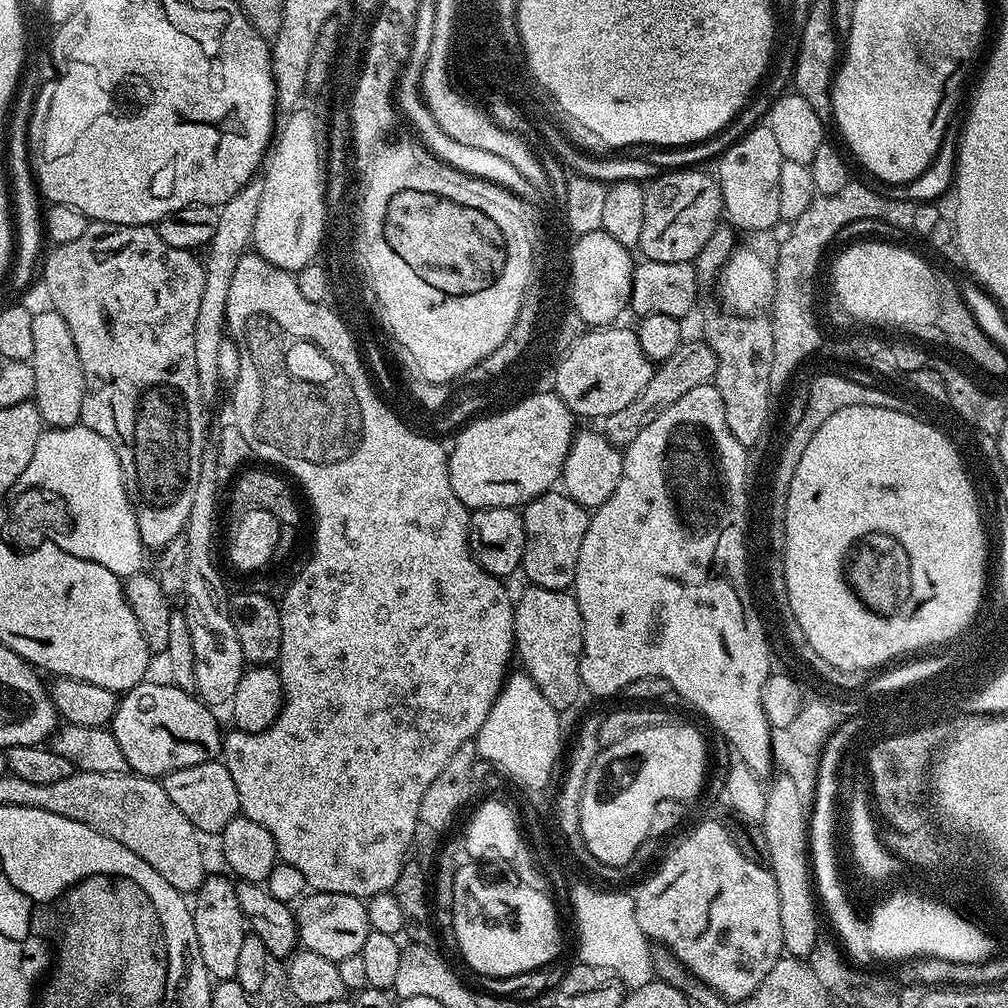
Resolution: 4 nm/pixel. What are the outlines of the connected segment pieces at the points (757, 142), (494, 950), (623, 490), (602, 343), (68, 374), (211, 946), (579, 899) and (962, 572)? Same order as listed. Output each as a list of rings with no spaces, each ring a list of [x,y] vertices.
[[[766,126],[752,128],[715,161],[714,175],[720,184],[723,215],[733,229],[741,233],[768,232],[775,224],[781,223],[778,210],[778,170],[782,170],[783,161],[784,155],[782,150],[778,150],[778,141]]]
[[[475,863],[472,868],[468,868],[466,865],[462,866],[462,870],[456,875],[456,924],[450,932],[452,936],[456,936],[456,944],[460,947],[461,958],[476,971],[476,974],[480,976],[513,976],[522,974],[528,968],[539,968],[542,962],[555,961],[552,959],[556,956],[556,913],[558,913],[558,908],[550,902],[549,895],[539,887],[532,892],[527,892],[524,882],[518,886],[512,886],[509,883],[503,884],[500,880],[488,879],[485,873],[478,870]]]
[[[715,383],[694,386],[687,394],[682,394],[674,406],[666,406],[650,426],[634,438],[623,449],[622,478],[618,478],[618,486],[600,508],[591,513],[586,530],[586,538],[582,538],[582,550],[578,554],[574,595],[578,602],[578,610],[582,614],[582,654],[580,655],[580,683],[583,691],[593,697],[612,696],[623,693],[630,682],[638,682],[638,678],[666,678],[672,684],[673,693],[681,696],[688,704],[693,704],[722,735],[728,744],[737,752],[739,763],[746,765],[751,772],[760,778],[767,777],[772,768],[772,735],[766,714],[762,710],[762,686],[766,686],[768,677],[773,671],[772,660],[768,657],[769,637],[761,630],[752,609],[748,606],[748,596],[744,587],[744,548],[740,548],[740,524],[744,524],[744,503],[740,494],[734,490],[740,488],[740,476],[750,476],[748,456],[745,445],[730,434],[730,426],[726,426],[726,406],[722,406],[722,394],[718,394]]]
[[[596,326],[591,330],[585,330],[555,361],[556,385],[554,385],[554,391],[556,397],[572,411],[573,417],[597,416],[597,418],[603,418],[618,410],[623,410],[633,398],[638,398],[638,394],[642,394],[646,382],[650,382],[654,371],[653,361],[648,360],[646,354],[642,354],[642,346],[638,342],[635,331],[631,327],[620,327]]]
[[[55,310],[47,311],[37,311],[32,317],[34,354],[30,363],[34,370],[34,403],[49,429],[70,428],[80,423],[86,378],[66,320]]]
[[[205,875],[204,885],[195,892],[191,905],[194,934],[198,934],[198,950],[209,977],[216,982],[236,979],[238,958],[246,935],[246,917],[240,905],[237,885],[227,875],[224,876]]]
[[[586,884],[573,885],[570,891],[570,908],[574,910],[576,926],[578,928],[578,954],[579,961],[583,964],[592,965],[595,968],[606,969],[608,972],[619,977],[625,987],[629,989],[645,985],[655,977],[652,966],[651,945],[647,944],[646,938],[640,926],[641,919],[635,899],[629,894],[622,892],[606,892],[592,888]]]
[[[846,406],[846,410],[838,410],[838,414],[826,418],[826,422],[822,422],[822,426],[818,426],[814,438],[810,438],[805,452],[802,453],[802,459],[798,462],[798,470],[794,470],[794,478],[790,482],[790,490],[786,498],[786,510],[784,511],[784,574],[790,610],[798,622],[798,626],[802,626],[802,634],[806,634],[806,642],[810,642],[810,646],[814,646],[816,656],[829,669],[839,670],[841,673],[848,672],[851,668],[879,669],[881,666],[887,665],[887,660],[892,660],[895,656],[900,656],[898,658],[907,657],[908,652],[915,644],[927,643],[930,638],[952,636],[952,631],[959,627],[963,620],[967,620],[967,615],[970,614],[970,606],[976,605],[978,572],[981,565],[984,564],[984,547],[980,532],[986,527],[986,520],[984,516],[976,520],[976,514],[982,510],[981,497],[972,500],[972,493],[977,490],[978,488],[968,488],[968,480],[964,480],[964,472],[960,472],[960,464],[956,464],[956,456],[952,456],[952,448],[949,444],[944,444],[944,440],[940,436],[936,436],[936,431],[932,428],[924,428],[924,424],[921,424],[917,418],[900,413],[899,410],[886,410],[882,406]]]

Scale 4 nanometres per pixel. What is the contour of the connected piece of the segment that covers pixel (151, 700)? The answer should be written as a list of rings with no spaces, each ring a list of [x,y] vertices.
[[[171,682],[134,686],[119,697],[110,725],[129,769],[137,776],[163,778],[174,770],[198,766],[221,755],[224,736],[211,707]]]

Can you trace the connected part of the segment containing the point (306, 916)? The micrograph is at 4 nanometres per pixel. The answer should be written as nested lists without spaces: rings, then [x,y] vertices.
[[[313,891],[305,895],[299,904],[300,908],[295,909],[296,925],[300,931],[300,944],[307,951],[334,961],[360,955],[370,931],[367,906],[361,897]]]

